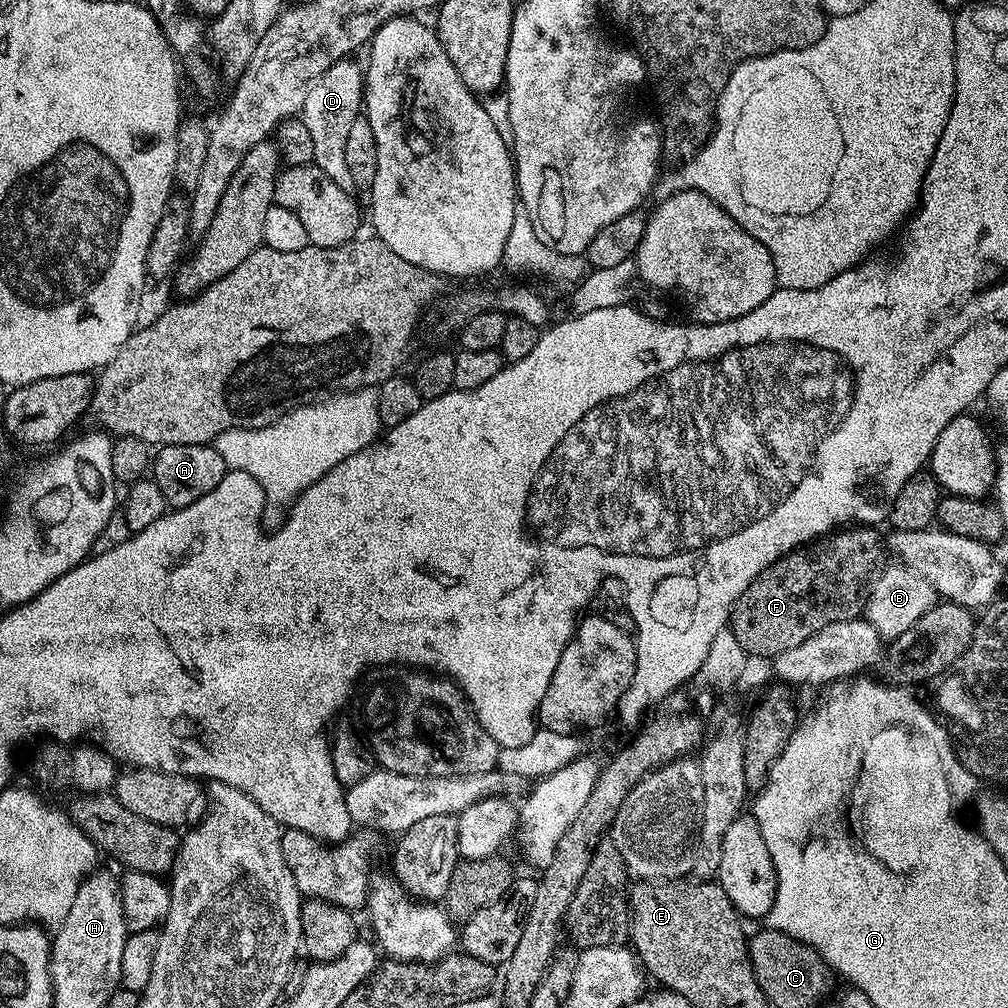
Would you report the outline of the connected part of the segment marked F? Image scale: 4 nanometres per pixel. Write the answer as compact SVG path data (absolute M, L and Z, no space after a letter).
M848 526L843 530L833 530L811 544L787 552L781 560L764 568L732 605L730 629L747 655L752 658L775 658L782 654L782 650L790 650L806 642L810 634L818 634L818 630L822 630L822 626L830 626L830 622L857 619L872 593L872 585L886 567L886 544L876 531L872 526Z

